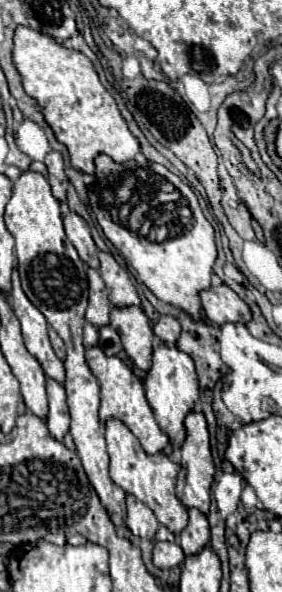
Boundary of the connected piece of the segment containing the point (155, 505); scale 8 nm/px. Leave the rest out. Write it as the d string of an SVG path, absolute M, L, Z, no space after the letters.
M108 419L102 423L104 433L106 433L106 443L108 443L108 455L110 455L110 479L122 487L126 493L134 495L138 501L148 505L158 521L166 525L174 535L180 535L180 531L186 527L188 521L188 511L180 499L176 499L176 475L180 471L180 465L174 463L168 455L156 453L148 455L142 447L136 435L124 427L120 419Z

